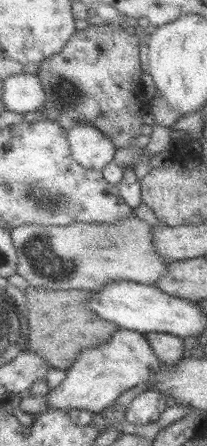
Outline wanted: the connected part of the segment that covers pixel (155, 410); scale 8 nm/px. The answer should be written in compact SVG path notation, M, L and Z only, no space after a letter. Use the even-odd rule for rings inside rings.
M147 390L137 395L130 403L125 418L131 424L145 426L157 422L159 414L165 410L167 398L160 392Z

